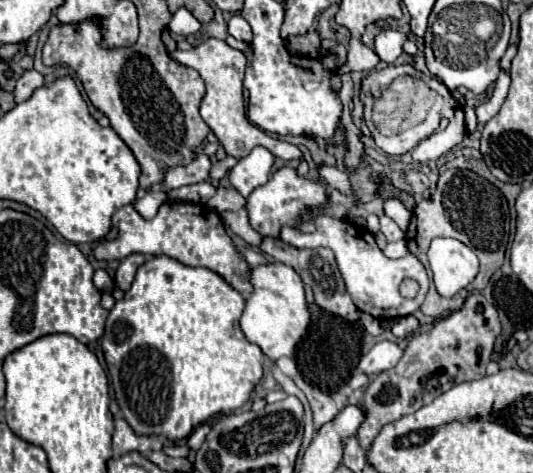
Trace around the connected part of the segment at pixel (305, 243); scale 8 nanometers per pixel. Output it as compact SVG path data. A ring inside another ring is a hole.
M308 211L306 215L298 217L298 221L304 221L304 219L314 221L314 225L316 225L314 233L302 233L298 227L284 225L280 229L280 239L284 243L296 247L296 249L318 247L318 245L330 247L336 255L340 273L342 273L344 283L346 283L346 291L350 293L354 305L360 311L370 313L376 319L398 319L398 317L414 315L420 309L420 305L424 303L424 295L428 293L430 283L428 283L428 275L426 275L424 265L412 253L394 261L394 259L388 259L380 251L372 233L368 233L366 229L358 229L356 225L352 225L346 219L336 219L336 217L330 217L330 215L324 215L324 213L316 213L316 211ZM404 277L412 277L420 283L420 291L418 291L416 299L404 299L398 293L398 285L402 283Z

